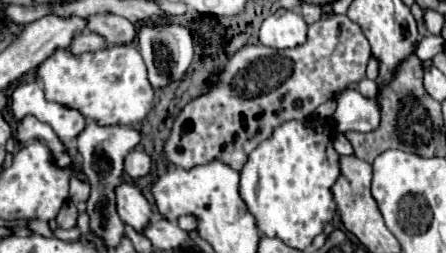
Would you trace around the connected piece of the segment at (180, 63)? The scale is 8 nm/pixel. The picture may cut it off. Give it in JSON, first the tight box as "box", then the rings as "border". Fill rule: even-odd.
{"box":[137,24,193,90],"border":[[[151,24],[151,26],[141,26],[137,32],[137,42],[139,42],[139,52],[143,56],[143,62],[147,66],[149,72],[149,82],[155,90],[167,88],[171,82],[179,82],[183,80],[187,68],[191,66],[193,60],[193,42],[191,42],[191,34],[187,28],[179,26],[179,24]],[[163,44],[169,52],[167,58],[157,54],[157,46]]]}

